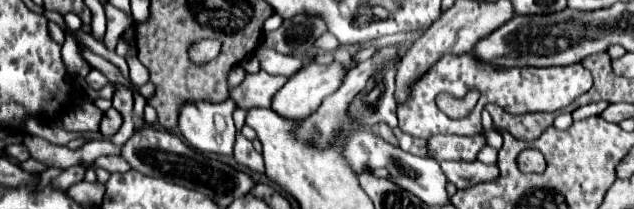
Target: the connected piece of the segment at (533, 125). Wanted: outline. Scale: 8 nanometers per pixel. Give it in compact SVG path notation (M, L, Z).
M487 104L485 108L493 116L493 122L499 130L505 130L519 140L539 138L545 132L545 128L549 128L555 120L555 114L551 114L551 112L509 114L507 110L501 110L501 106L497 106L497 104Z

